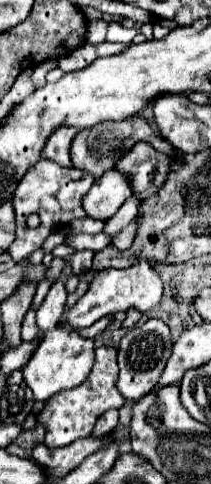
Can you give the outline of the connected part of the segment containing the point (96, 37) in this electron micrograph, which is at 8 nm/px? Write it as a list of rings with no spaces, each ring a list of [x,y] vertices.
[[[102,19],[88,23],[85,40],[90,44],[100,44],[105,41],[108,23]]]

